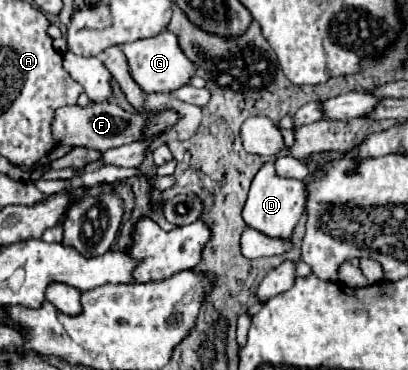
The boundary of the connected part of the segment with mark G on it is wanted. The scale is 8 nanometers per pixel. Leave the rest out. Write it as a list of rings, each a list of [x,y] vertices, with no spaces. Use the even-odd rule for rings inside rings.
[[[160,32],[158,36],[146,38],[146,40],[136,40],[130,44],[124,44],[122,50],[126,52],[128,64],[130,64],[130,74],[134,76],[136,84],[146,92],[172,92],[184,84],[190,82],[190,78],[196,74],[196,64],[186,58],[182,48],[178,46],[178,36],[174,32]]]

